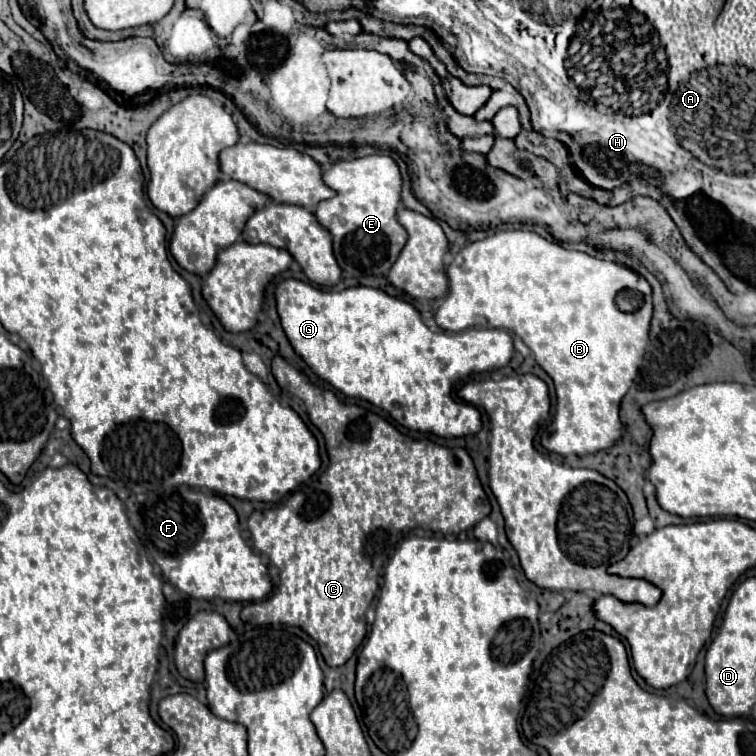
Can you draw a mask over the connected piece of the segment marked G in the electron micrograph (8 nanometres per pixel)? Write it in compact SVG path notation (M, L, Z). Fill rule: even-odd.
M289 278L277 286L275 300L289 344L321 380L327 380L333 388L349 398L361 398L375 404L409 430L429 432L439 438L459 438L481 430L479 410L453 398L459 376L503 368L513 356L513 340L505 330L469 328L463 332L435 334L421 322L415 306L369 286L325 292L307 282Z

